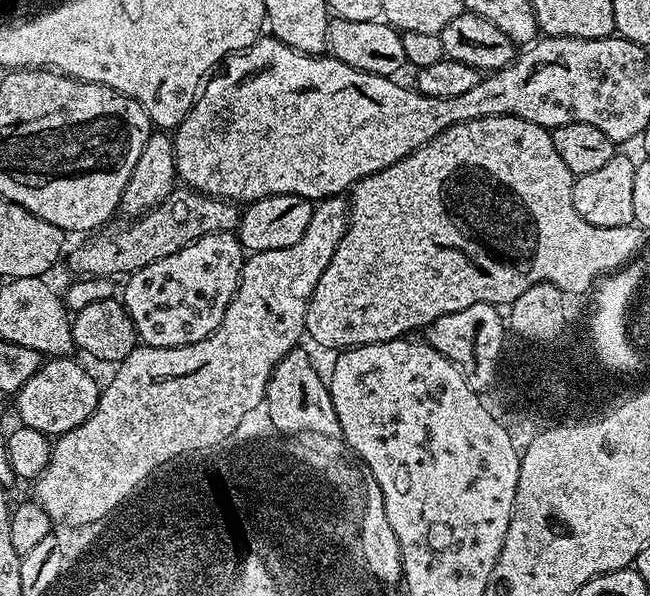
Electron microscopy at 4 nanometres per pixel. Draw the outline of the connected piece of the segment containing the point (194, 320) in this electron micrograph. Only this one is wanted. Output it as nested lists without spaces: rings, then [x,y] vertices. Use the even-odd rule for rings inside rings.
[[[219,232],[198,238],[190,246],[178,250],[178,254],[170,254],[131,273],[122,289],[122,303],[134,322],[139,343],[155,348],[173,348],[179,344],[193,344],[218,330],[234,298],[236,287],[240,285],[240,272],[244,268],[245,259],[246,250],[240,244],[239,235]]]

